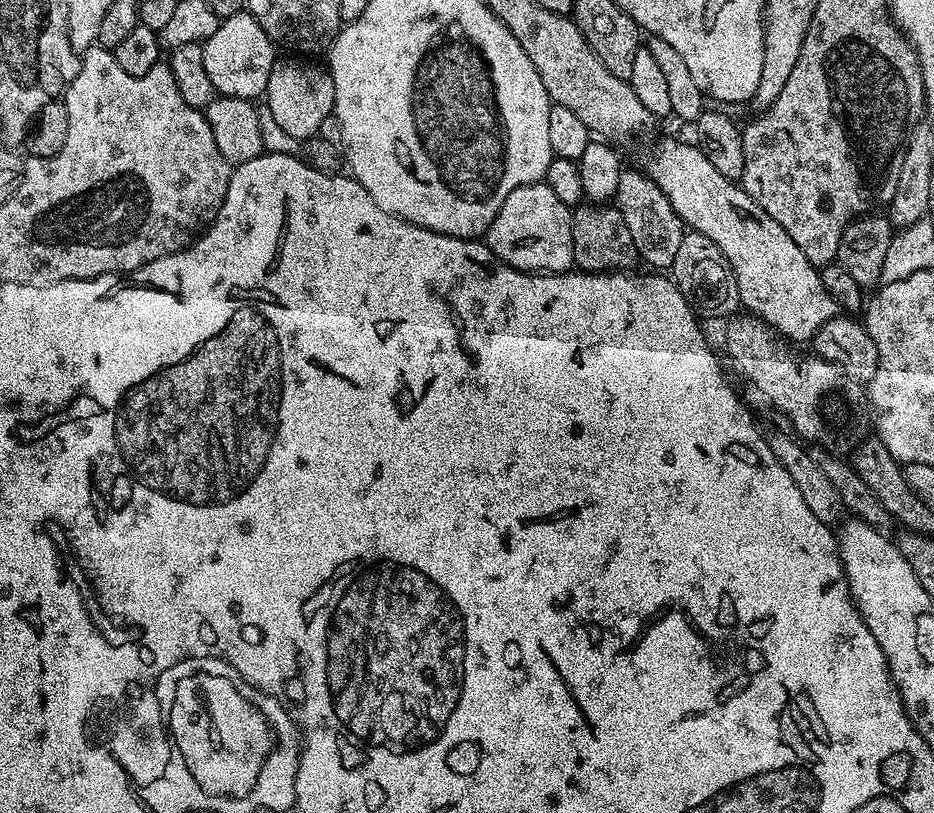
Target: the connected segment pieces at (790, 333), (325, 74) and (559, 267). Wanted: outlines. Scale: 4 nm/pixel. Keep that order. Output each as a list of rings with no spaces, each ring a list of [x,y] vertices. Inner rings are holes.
[[[660,140],[648,160],[646,175],[670,198],[670,206],[691,231],[706,234],[726,254],[738,282],[741,305],[771,324],[785,341],[811,341],[819,328],[837,316],[834,298],[822,286],[820,269],[798,250],[794,238],[746,194],[739,183],[722,178],[695,143]]]
[[[276,58],[270,70],[268,89],[266,91],[266,107],[274,114],[274,122],[290,134],[290,138],[305,142],[319,133],[322,122],[327,116],[333,115],[334,78],[323,63],[307,64],[307,59],[282,60]]]
[[[543,182],[518,186],[506,194],[506,202],[498,210],[486,233],[488,249],[497,260],[517,268],[519,272],[555,274],[573,267],[573,209],[558,199],[558,194]]]

